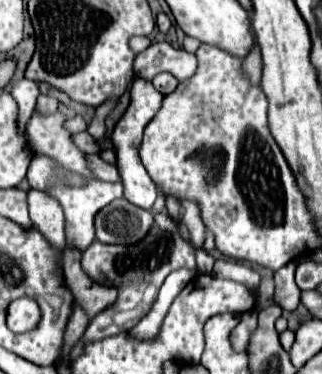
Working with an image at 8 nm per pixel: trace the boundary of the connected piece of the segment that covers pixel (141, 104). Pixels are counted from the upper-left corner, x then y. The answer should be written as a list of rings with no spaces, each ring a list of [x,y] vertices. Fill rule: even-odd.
[[[138,79],[138,81],[134,81],[132,87],[134,87],[132,89],[132,95],[134,95],[132,103],[130,103],[128,111],[124,113],[124,117],[116,123],[116,129],[112,133],[112,143],[114,143],[116,157],[118,157],[116,167],[118,167],[120,179],[124,183],[124,199],[130,201],[132,205],[146,209],[146,211],[152,211],[152,205],[156,201],[156,185],[150,179],[148,171],[144,169],[144,165],[138,157],[138,145],[142,141],[142,133],[144,133],[146,125],[160,109],[164,96],[154,88],[152,81]]]

